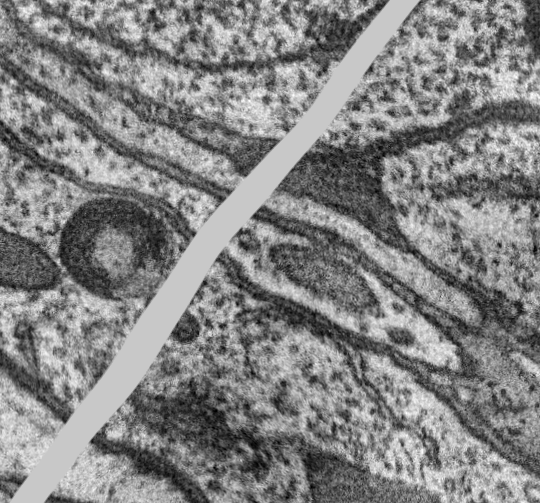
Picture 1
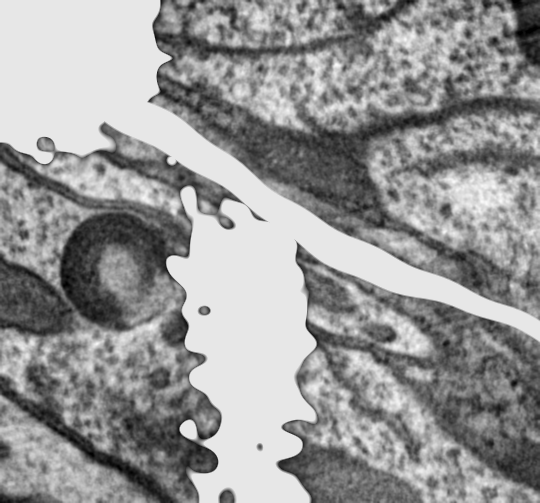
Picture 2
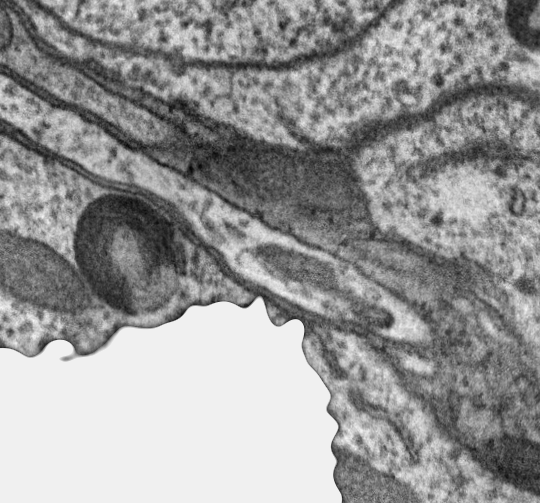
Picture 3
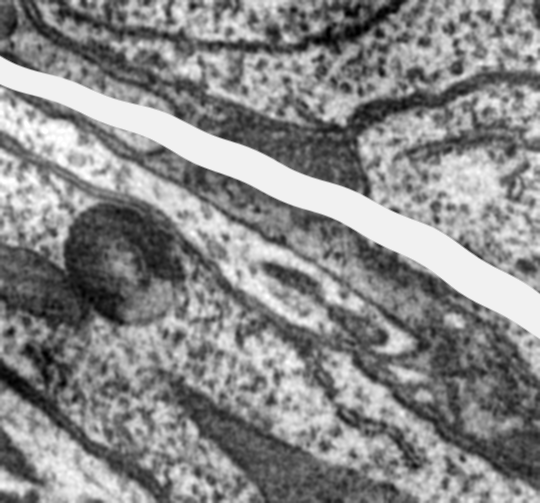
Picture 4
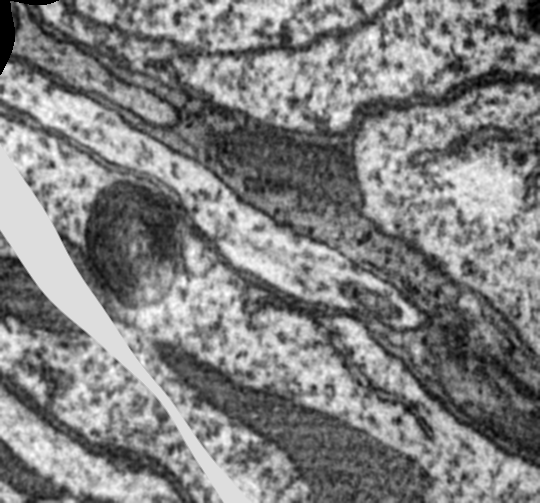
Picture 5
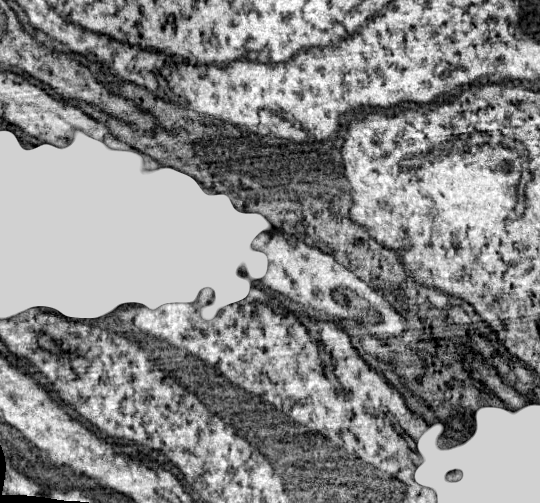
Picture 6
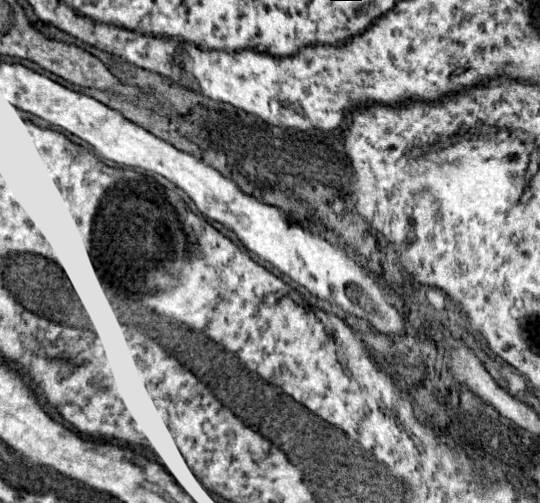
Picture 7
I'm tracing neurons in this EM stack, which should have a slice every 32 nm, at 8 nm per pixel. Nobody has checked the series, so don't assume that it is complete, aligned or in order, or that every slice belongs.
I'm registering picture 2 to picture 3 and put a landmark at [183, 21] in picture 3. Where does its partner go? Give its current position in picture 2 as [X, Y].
[207, 7]

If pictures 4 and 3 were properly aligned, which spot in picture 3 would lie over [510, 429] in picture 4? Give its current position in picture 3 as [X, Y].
[500, 431]

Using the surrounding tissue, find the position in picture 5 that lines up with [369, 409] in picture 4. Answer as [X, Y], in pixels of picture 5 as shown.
[387, 378]

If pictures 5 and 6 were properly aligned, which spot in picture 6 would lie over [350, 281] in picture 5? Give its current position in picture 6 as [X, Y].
[343, 287]

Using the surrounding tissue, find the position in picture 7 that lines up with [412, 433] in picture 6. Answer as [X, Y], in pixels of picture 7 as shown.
[420, 434]

